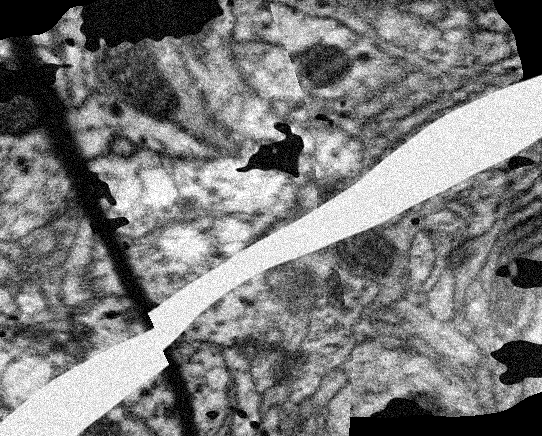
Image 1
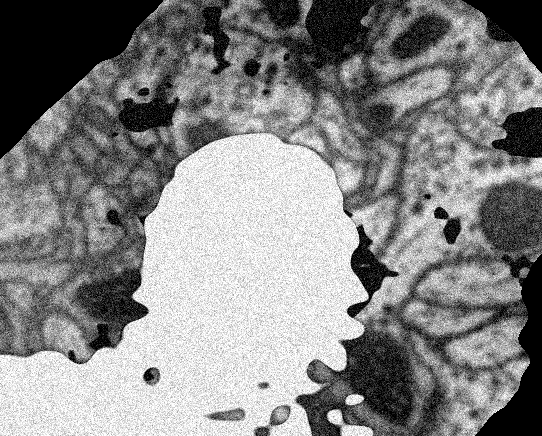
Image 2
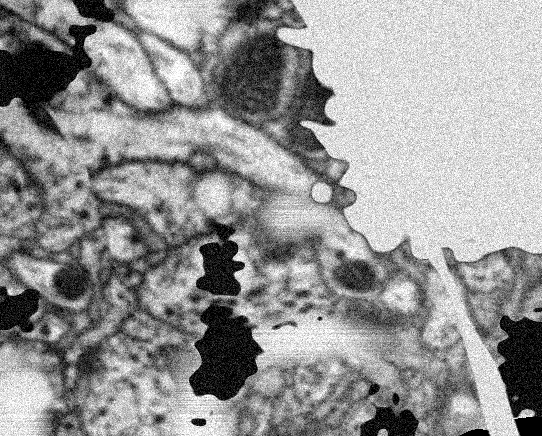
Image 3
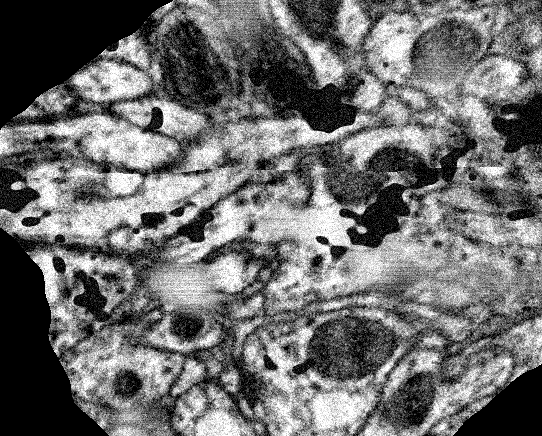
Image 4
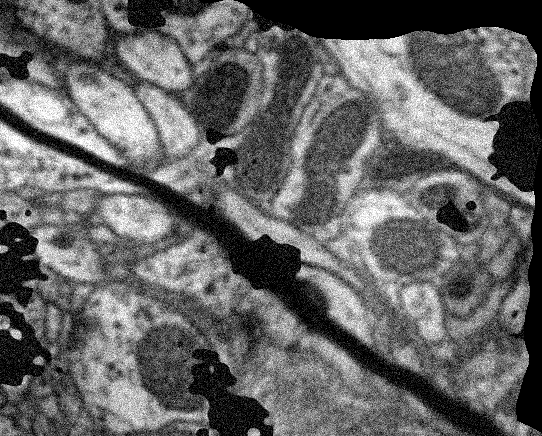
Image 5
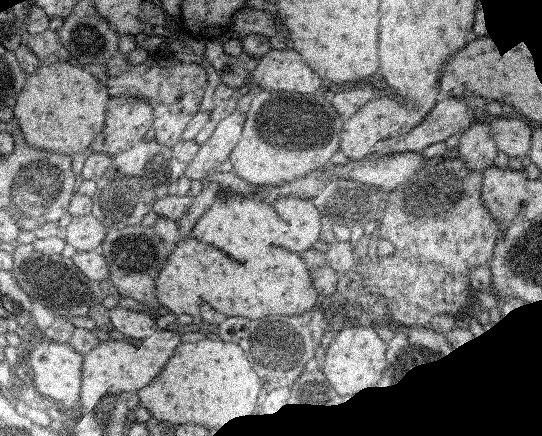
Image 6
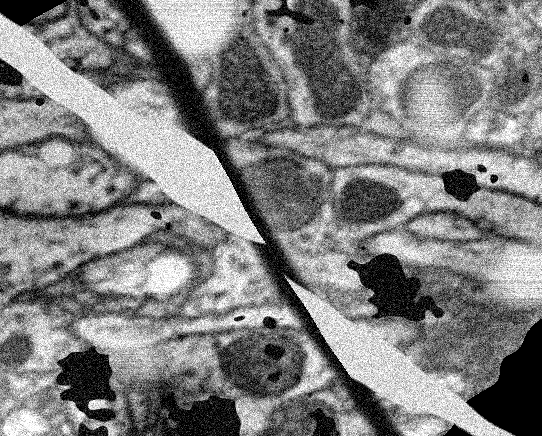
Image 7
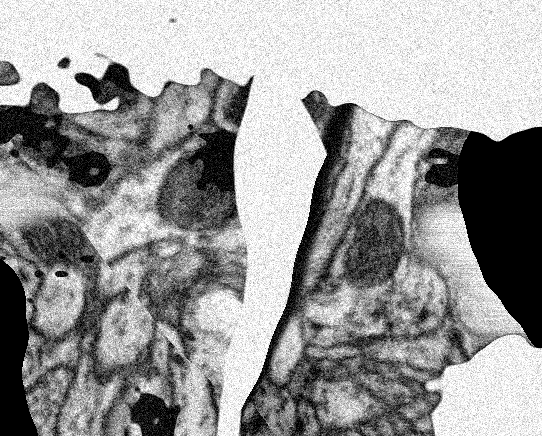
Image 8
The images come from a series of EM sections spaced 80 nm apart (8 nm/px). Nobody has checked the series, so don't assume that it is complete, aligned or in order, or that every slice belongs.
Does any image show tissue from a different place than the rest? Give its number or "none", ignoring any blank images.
6

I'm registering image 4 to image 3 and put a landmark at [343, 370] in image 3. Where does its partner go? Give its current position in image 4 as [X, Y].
[517, 251]

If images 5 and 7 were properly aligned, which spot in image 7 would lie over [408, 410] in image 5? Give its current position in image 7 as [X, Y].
[477, 275]

